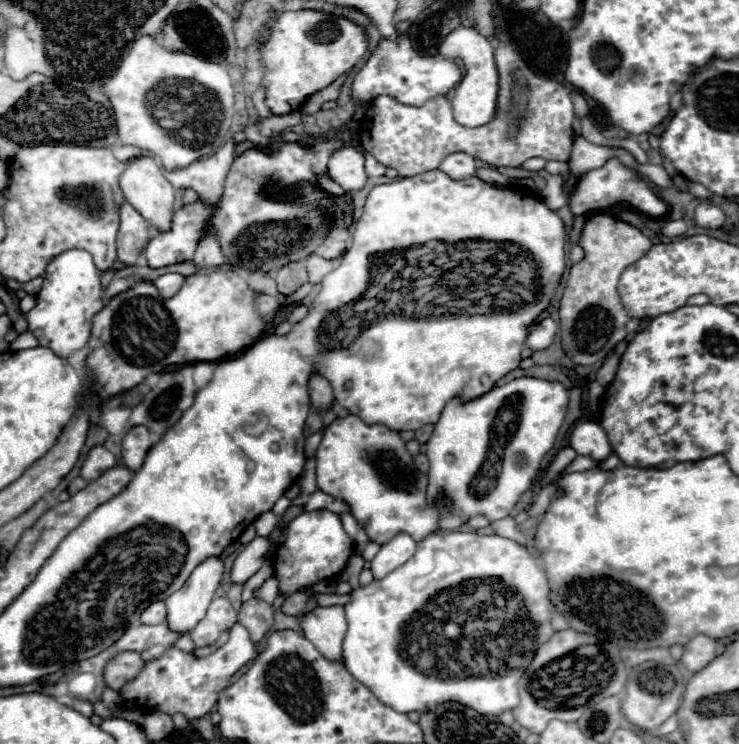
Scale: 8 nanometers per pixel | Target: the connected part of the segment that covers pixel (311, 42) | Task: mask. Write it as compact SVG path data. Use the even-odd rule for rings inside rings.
M317 10L283 12L273 22L271 38L261 48L265 104L273 114L295 112L309 96L343 76L367 50L365 30L347 18Z

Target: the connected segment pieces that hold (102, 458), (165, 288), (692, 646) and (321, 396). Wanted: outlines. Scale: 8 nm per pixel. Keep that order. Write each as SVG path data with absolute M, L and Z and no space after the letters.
M93 446L81 466L81 478L91 482L113 466L115 466L115 456L105 446Z
M163 274L155 280L155 288L159 290L161 298L171 298L179 292L183 282L185 282L185 278L181 274Z
M695 636L691 638L685 646L683 646L683 656L681 656L681 664L689 670L689 672L699 672L701 668L705 668L715 656L717 656L717 640L709 638L709 636Z
M311 374L309 378L309 396L311 396L311 404L317 410L327 410L333 404L333 390L327 378L323 378L321 374Z

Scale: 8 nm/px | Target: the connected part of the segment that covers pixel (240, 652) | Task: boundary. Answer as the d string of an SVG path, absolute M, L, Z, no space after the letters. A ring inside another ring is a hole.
M235 624L229 632L229 640L223 646L219 646L211 656L199 660L189 652L169 648L161 658L147 662L141 674L123 690L119 690L119 694L127 698L129 706L145 706L169 714L181 712L187 720L197 720L211 712L211 708L217 704L219 692L229 686L231 676L239 668L243 668L245 662L253 660L255 654L255 644L249 638L249 632L241 624Z

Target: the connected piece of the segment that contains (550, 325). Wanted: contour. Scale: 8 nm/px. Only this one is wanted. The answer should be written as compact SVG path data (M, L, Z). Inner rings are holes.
M543 318L541 322L537 322L537 324L531 328L525 344L527 344L531 350L545 350L547 346L553 344L555 332L557 332L555 320L553 320L553 318Z

